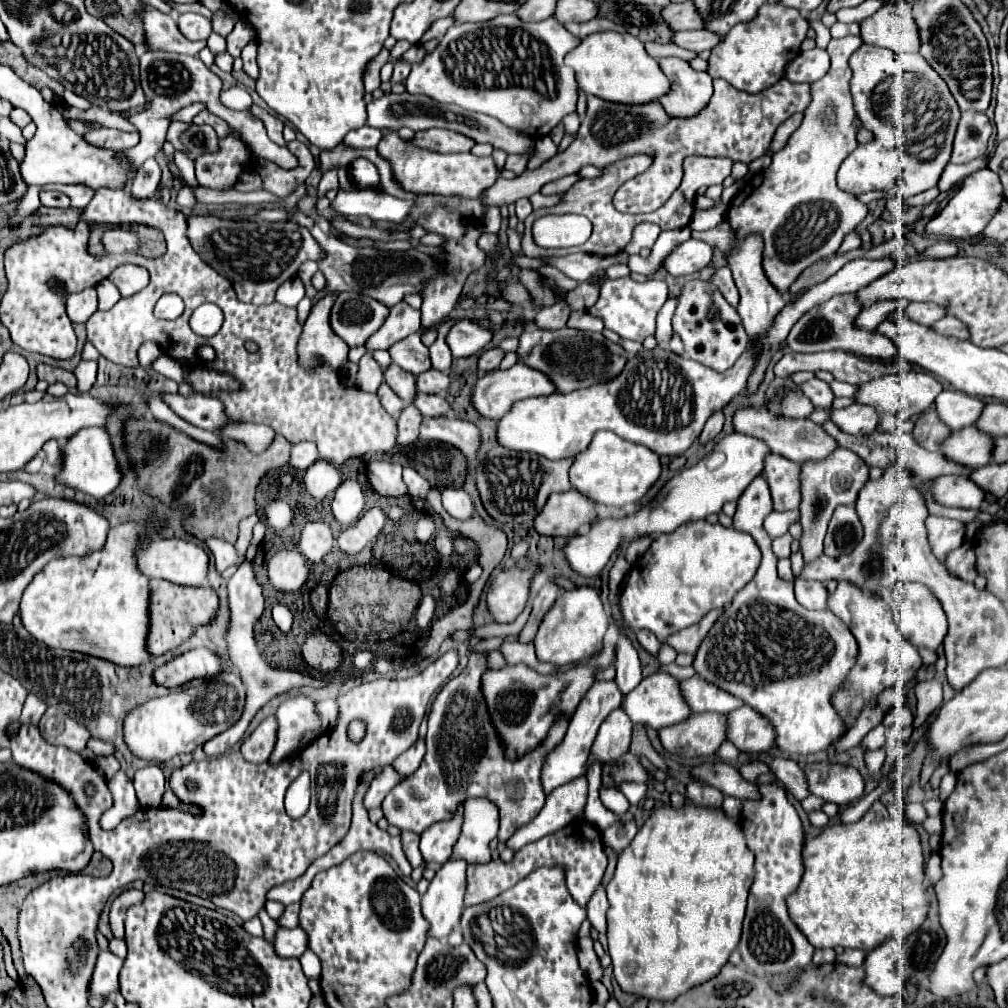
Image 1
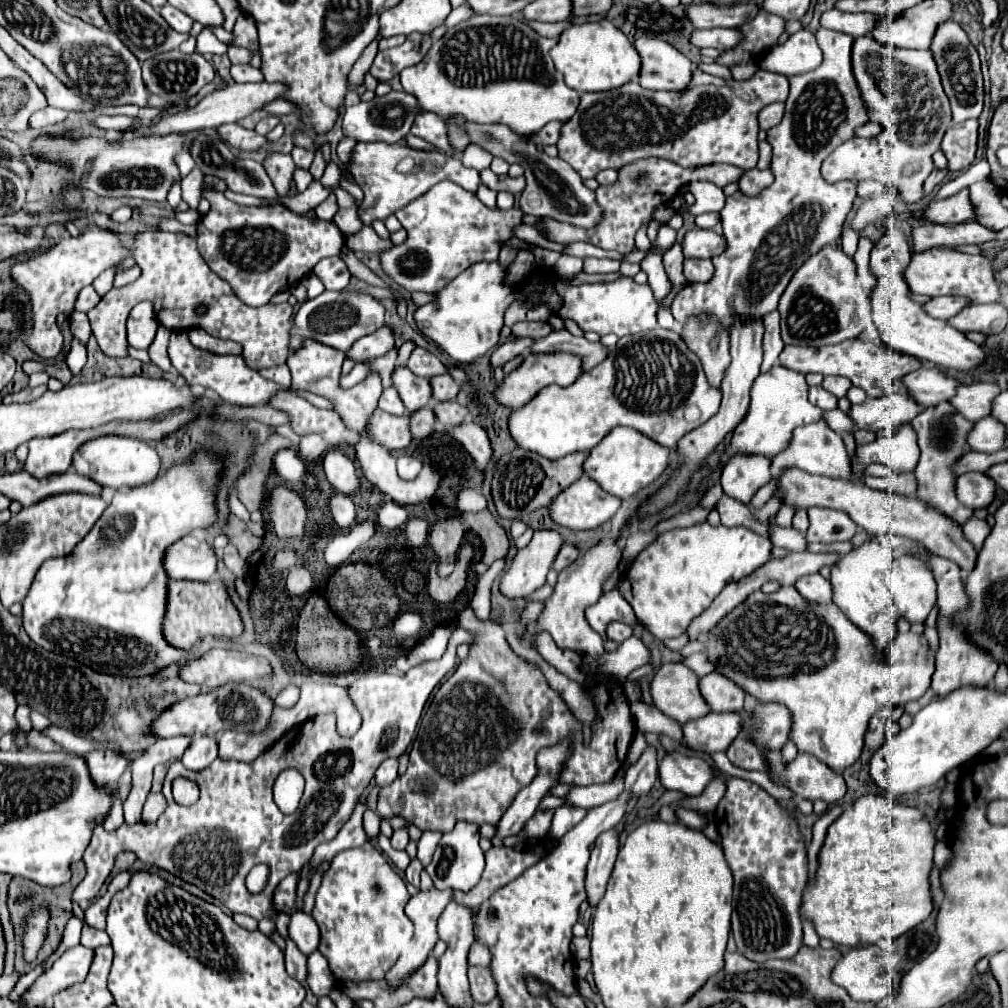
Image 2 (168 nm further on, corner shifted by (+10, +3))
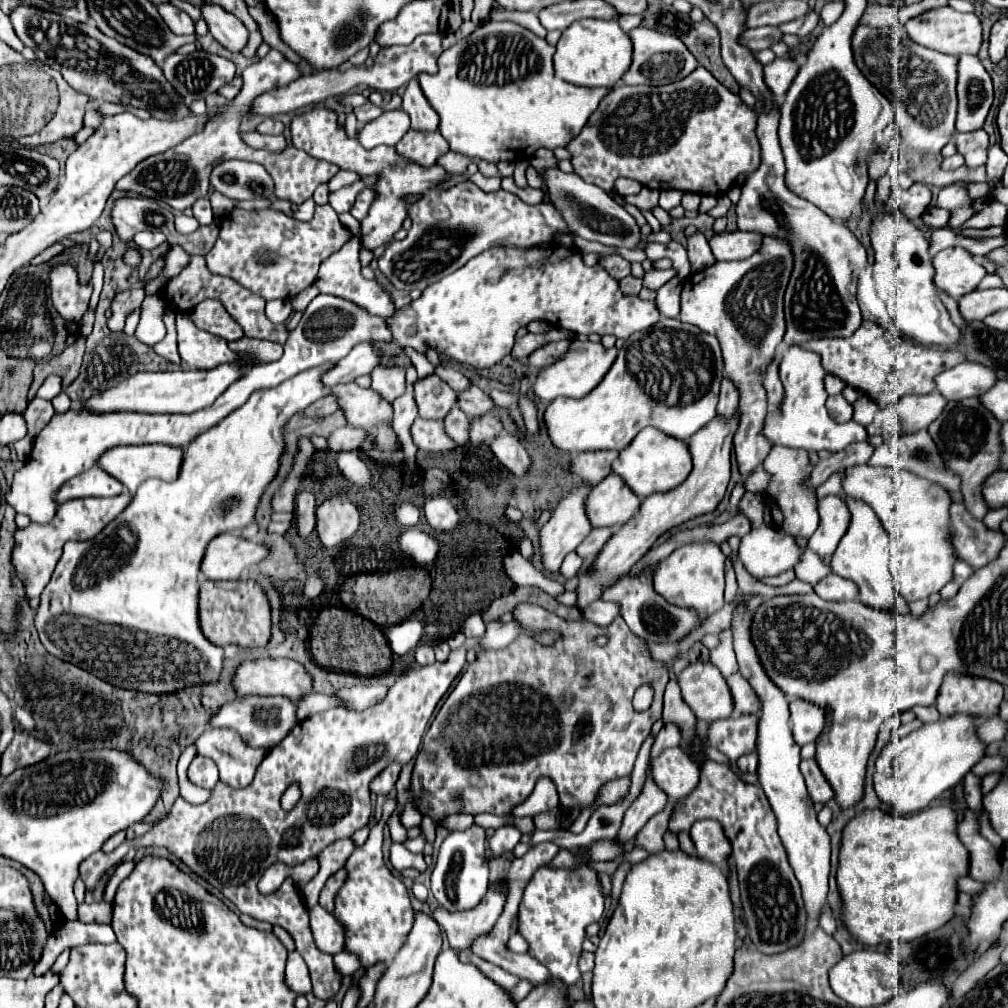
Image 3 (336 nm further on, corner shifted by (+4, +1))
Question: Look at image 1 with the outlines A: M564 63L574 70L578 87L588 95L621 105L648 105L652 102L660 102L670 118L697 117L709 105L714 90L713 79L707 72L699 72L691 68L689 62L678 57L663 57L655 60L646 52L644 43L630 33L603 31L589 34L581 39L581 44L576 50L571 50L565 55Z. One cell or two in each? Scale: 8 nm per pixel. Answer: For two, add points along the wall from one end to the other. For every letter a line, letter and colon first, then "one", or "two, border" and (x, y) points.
A: two, border (658, 60), (660, 69), (671, 84), (671, 89), (660, 101)

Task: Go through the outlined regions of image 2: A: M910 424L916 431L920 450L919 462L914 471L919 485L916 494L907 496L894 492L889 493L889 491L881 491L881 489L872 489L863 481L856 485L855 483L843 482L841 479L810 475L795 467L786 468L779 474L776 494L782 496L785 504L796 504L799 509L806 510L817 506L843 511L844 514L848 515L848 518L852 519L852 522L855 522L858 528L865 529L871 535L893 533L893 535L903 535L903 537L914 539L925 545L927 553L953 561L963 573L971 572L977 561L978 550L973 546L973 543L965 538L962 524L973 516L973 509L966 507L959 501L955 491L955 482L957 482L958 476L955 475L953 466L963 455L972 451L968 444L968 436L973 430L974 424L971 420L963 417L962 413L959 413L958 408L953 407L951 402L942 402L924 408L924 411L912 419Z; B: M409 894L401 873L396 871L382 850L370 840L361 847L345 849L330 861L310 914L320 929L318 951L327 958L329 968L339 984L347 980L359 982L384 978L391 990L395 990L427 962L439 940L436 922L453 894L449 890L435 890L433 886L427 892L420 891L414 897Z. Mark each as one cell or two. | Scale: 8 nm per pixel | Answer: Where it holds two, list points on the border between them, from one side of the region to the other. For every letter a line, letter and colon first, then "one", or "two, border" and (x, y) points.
A: two, border (915, 495), (932, 506), (937, 507), (961, 524)
B: two, border (410, 897), (404, 912), (413, 925), (413, 935), (384, 977)

